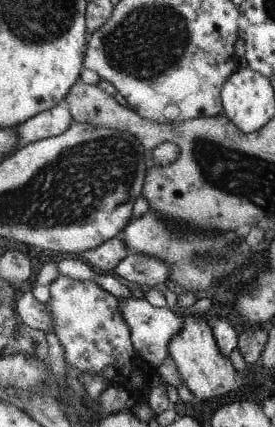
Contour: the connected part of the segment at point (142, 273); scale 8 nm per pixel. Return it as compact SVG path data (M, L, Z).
M130 252L120 261L112 275L127 285L150 289L162 285L169 277L169 268L158 259Z

